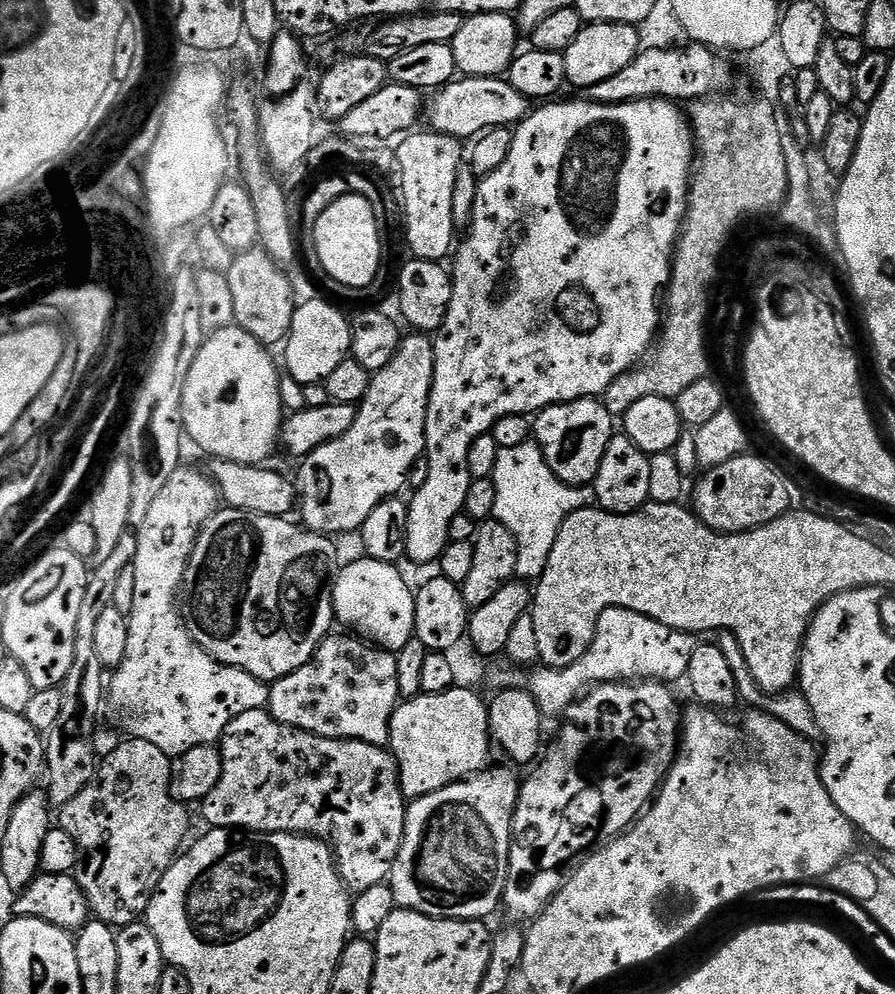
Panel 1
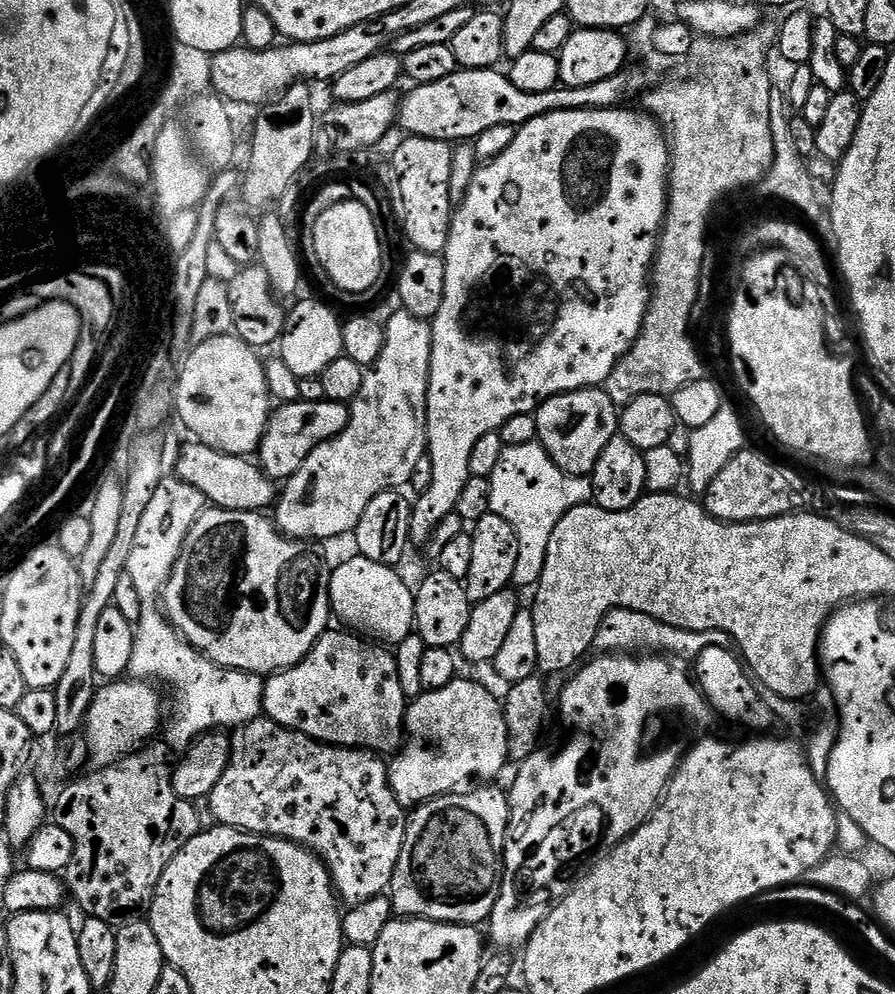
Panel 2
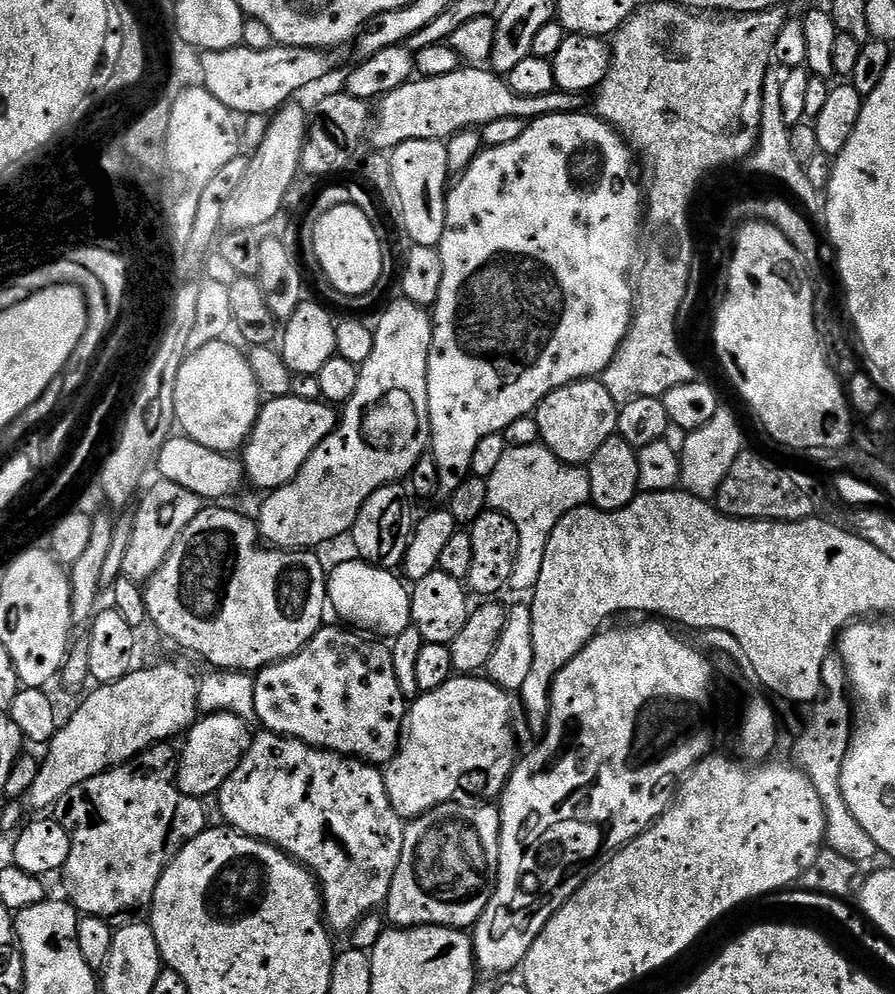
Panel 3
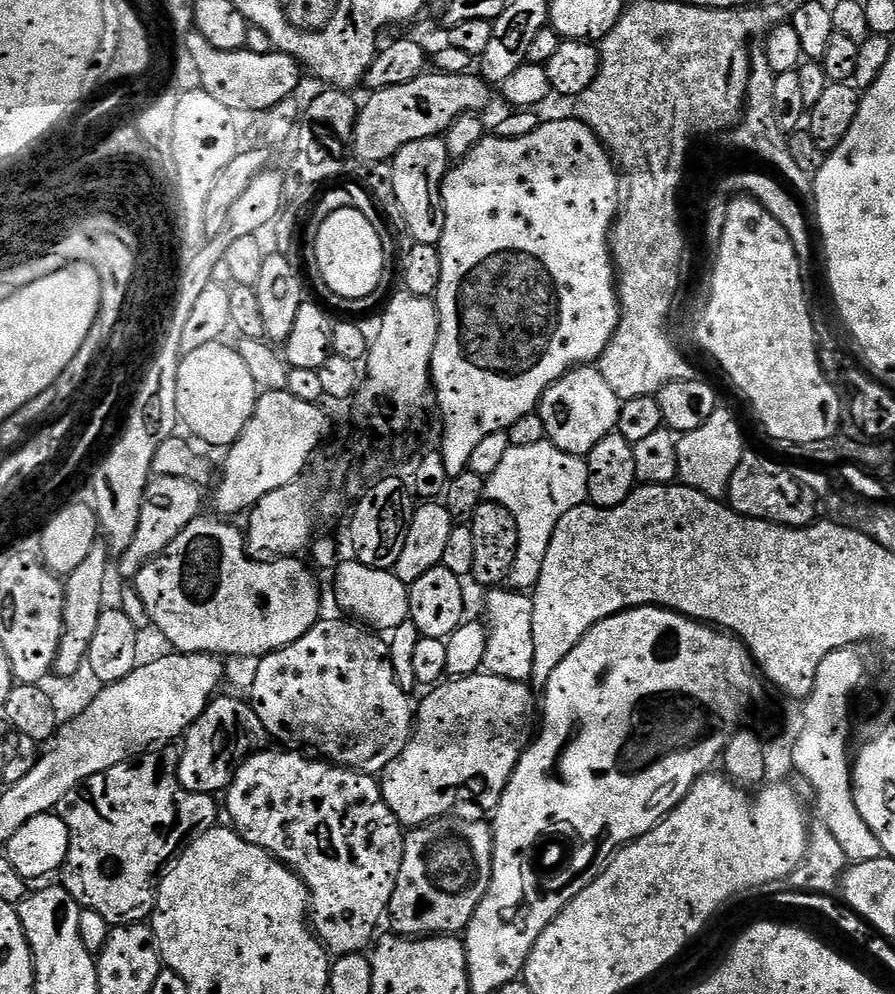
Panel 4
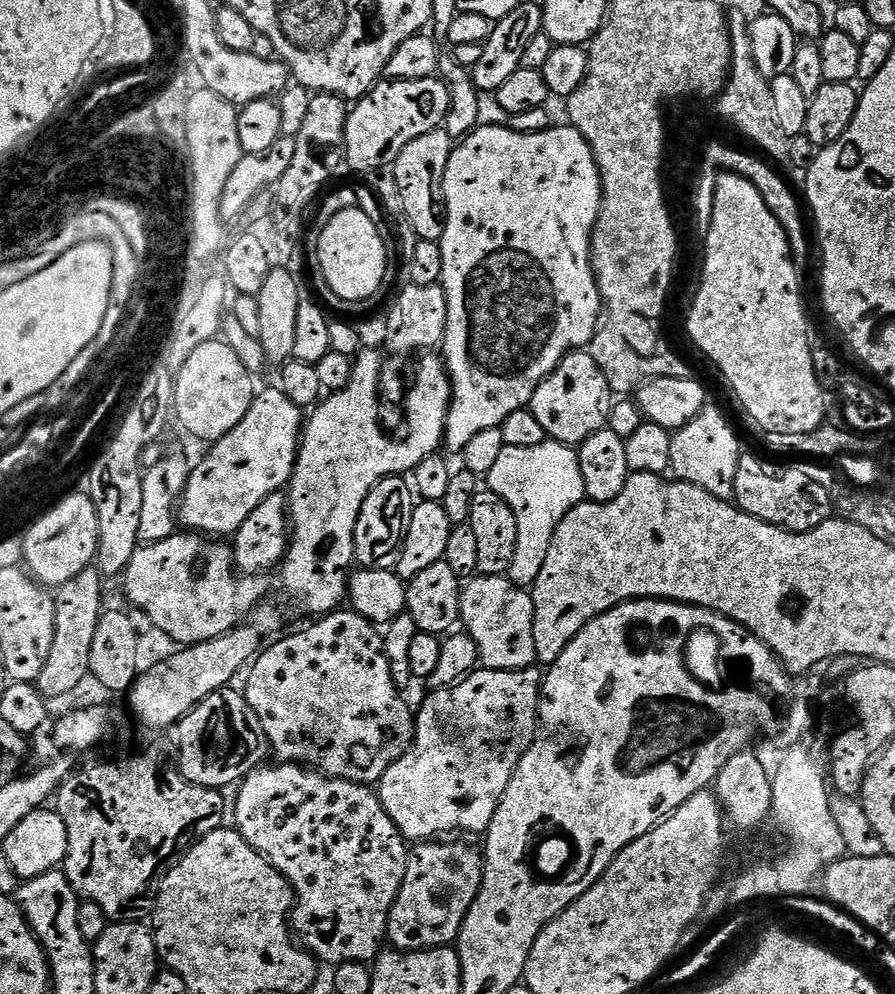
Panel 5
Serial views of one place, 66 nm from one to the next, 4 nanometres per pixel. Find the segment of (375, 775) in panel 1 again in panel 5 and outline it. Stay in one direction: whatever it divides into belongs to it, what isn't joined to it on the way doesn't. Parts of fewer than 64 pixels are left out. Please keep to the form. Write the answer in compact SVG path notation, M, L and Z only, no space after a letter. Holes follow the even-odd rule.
M276 762L273 765L273 768L261 766L240 781L240 793L234 796L238 812L236 831L291 884L295 903L290 927L305 952L331 966L375 961L386 940L388 911L398 898L406 874L410 848L404 835L394 826L379 795L369 785L334 780L299 764Z

